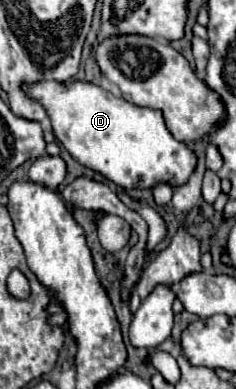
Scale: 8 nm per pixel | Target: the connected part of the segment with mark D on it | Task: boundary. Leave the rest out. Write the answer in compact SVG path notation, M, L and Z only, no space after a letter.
M39 81L35 85L23 85L29 97L35 97L47 109L51 117L55 137L63 143L63 147L85 167L101 173L105 179L113 181L121 189L151 189L161 183L169 183L171 187L181 187L189 181L197 167L197 155L191 147L177 141L169 129L165 127L163 113L149 107L139 107L135 103L125 101L123 97L115 97L113 93L101 89L99 85L85 81L71 81L67 85L55 81Z

